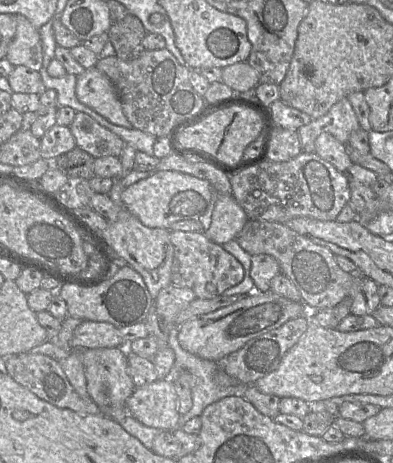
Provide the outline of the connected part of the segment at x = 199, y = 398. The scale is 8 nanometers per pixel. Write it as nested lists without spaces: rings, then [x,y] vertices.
[[[177,327],[171,329],[168,344],[175,355],[173,383],[179,372],[189,372],[193,376],[193,387],[191,388],[193,405],[186,414],[181,415],[180,427],[191,418],[200,416],[210,404],[224,397],[242,396],[243,384],[224,387],[216,382],[216,374],[220,369],[218,362],[200,358],[180,346]]]

